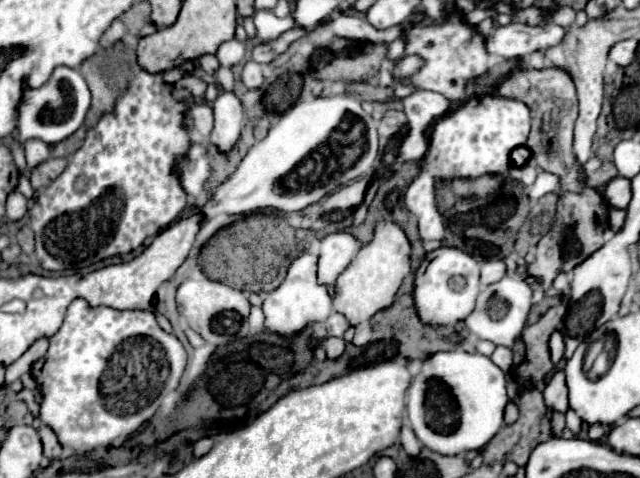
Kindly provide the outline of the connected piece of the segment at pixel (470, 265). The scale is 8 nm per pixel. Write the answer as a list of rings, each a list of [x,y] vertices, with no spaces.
[[[439,247],[425,255],[419,269],[415,271],[415,309],[425,325],[441,327],[463,321],[473,311],[479,287],[479,265],[477,261],[457,247]]]

